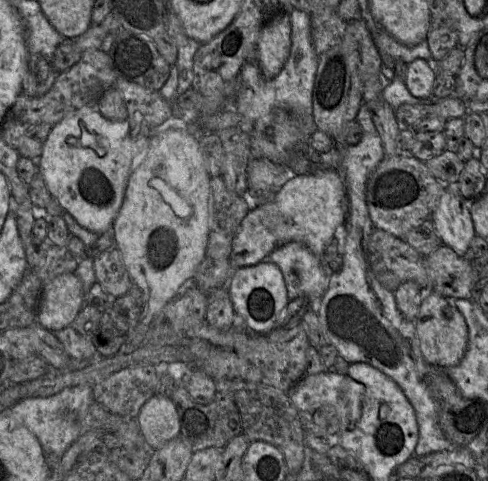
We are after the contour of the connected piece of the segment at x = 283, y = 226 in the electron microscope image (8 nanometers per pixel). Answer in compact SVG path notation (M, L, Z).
M334 169L289 179L267 202L250 209L232 242L233 270L262 262L272 251L292 241L303 243L320 260L337 227L345 225L348 198L344 181Z

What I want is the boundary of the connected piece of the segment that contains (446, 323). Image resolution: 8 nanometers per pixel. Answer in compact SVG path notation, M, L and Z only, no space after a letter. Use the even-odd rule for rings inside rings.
M432 291L420 303L415 326L421 353L429 364L444 369L460 363L467 349L468 327L449 298Z

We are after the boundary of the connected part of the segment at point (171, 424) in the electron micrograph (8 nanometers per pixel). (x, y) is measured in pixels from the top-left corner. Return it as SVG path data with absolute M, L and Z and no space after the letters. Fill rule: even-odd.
M154 394L141 407L136 421L145 441L154 450L179 435L179 417L169 396Z

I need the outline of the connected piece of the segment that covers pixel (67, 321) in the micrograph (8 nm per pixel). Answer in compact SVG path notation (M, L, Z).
M75 273L60 274L44 284L37 323L52 332L71 325L85 304L82 283Z

